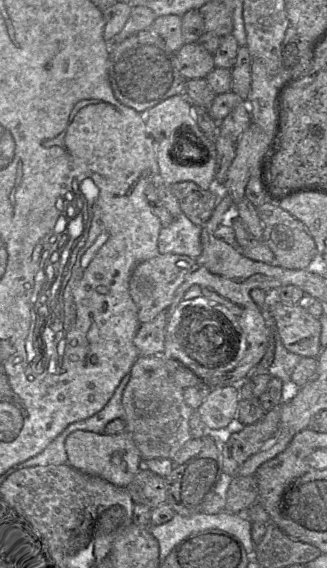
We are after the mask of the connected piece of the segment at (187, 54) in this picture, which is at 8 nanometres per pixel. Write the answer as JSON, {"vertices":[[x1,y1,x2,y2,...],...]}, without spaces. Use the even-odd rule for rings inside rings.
{"vertices":[[185,43,175,55,178,70,186,80,206,78,215,68,213,54,197,43]]}

